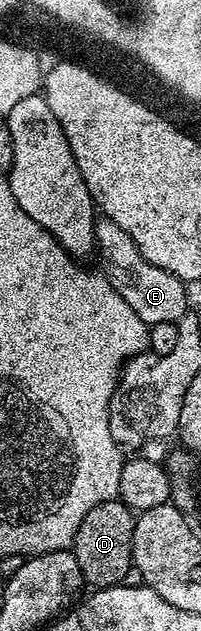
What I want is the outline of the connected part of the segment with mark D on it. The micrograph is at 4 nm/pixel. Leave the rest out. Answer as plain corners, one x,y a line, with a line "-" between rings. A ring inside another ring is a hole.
117,498
96,505
96,509
90,510
84,521
80,521
80,529
76,529
72,550
80,565
82,578
91,588
119,586
125,580
122,578
128,573
131,574
134,562
132,533
135,518
135,512

